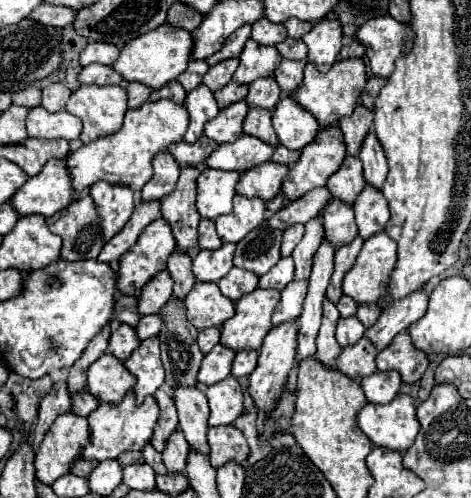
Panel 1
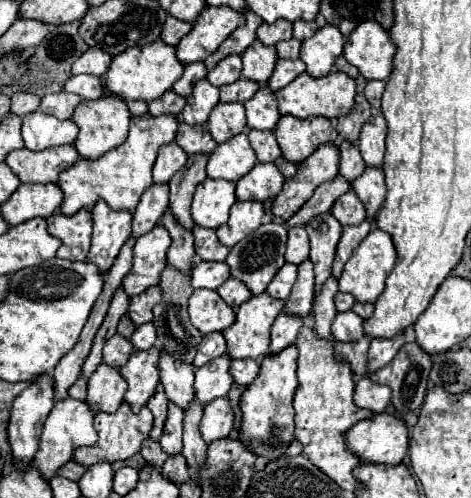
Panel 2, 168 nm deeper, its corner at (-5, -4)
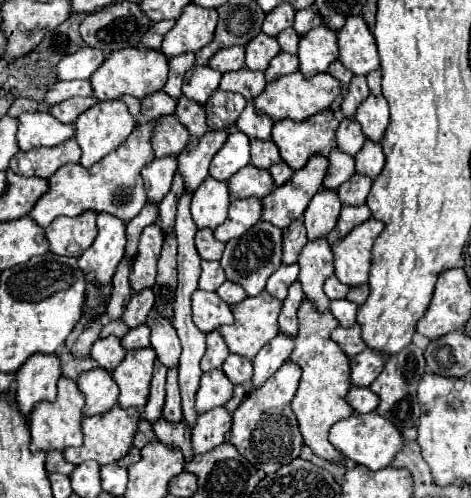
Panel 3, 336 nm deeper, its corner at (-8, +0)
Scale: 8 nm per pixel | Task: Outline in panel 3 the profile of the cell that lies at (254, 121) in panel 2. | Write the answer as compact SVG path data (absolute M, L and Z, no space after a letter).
M252 102L244 108L240 118L236 120L236 128L240 132L244 132L248 138L260 138L260 140L270 138L272 124L274 124L272 118L270 116L260 116L260 112L256 112L256 106Z

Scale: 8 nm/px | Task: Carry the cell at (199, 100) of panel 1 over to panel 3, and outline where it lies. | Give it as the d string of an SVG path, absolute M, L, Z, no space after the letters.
M196 66L186 74L182 92L188 100L204 106L208 102L208 98L218 90L220 78L222 78L222 74L212 70L210 66Z

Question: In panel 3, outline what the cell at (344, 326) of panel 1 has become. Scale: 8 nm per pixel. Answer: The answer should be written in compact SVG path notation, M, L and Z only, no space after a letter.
M332 300L330 312L334 314L334 318L336 318L336 320L340 322L340 326L344 326L344 328L356 324L356 312L358 312L358 306L352 304L350 300Z

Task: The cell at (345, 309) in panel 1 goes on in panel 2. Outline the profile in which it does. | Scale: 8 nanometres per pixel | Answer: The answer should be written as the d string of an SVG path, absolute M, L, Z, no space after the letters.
M337 292L335 294L335 306L337 306L337 312L347 312L351 310L355 298L351 294L343 294L343 292Z

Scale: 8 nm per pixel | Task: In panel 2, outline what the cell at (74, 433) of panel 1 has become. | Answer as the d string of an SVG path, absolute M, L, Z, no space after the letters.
M67 396L65 400L55 402L53 410L49 412L39 438L39 450L33 456L31 466L37 468L47 480L51 480L57 474L57 468L61 468L65 462L71 460L71 454L75 448L91 446L93 442L97 442L97 432L93 428L93 412L87 408L85 402Z

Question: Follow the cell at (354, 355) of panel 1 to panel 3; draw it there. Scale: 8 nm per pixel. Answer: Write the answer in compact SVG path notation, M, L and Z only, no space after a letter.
M354 324L352 328L342 328L342 326L338 326L338 328L332 332L332 340L336 340L350 358L368 348L368 346L362 342L362 336L360 336L360 324Z

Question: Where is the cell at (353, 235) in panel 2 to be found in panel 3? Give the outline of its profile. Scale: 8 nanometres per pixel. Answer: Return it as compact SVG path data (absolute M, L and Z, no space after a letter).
M366 204L362 206L344 206L338 218L336 228L328 236L328 244L336 244L336 240L342 240L356 224L362 224L364 220L370 218L370 208Z

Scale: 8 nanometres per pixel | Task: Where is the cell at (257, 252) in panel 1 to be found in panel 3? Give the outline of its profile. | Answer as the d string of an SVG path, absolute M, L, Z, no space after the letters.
M264 220L258 222L248 232L244 232L240 238L232 238L226 244L226 250L224 250L220 264L222 264L226 278L230 282L240 284L248 296L258 296L264 290L266 280L282 264L282 230L264 222Z

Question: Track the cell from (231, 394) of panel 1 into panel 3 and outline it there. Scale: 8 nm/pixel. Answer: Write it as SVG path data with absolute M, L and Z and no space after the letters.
M224 406L212 408L198 416L196 426L192 430L192 446L194 454L204 454L214 446L226 440L226 434L232 428L232 416Z

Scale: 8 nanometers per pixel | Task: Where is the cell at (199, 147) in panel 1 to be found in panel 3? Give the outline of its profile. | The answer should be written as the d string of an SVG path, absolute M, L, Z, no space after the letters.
M186 96L178 98L178 108L176 108L176 118L188 128L190 136L204 136L204 132L208 132L208 124L206 124L206 112L200 104L190 102Z

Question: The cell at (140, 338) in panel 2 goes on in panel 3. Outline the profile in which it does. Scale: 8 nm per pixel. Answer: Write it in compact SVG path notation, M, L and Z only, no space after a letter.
M146 324L136 326L120 342L122 342L122 346L126 350L130 350L130 348L146 348L146 346L150 346L150 328Z

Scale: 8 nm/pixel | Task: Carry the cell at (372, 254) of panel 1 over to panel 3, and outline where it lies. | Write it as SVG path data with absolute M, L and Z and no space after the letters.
M370 218L364 224L356 226L336 246L332 246L336 278L342 284L360 286L368 282L372 266L372 246L382 230L384 222Z

